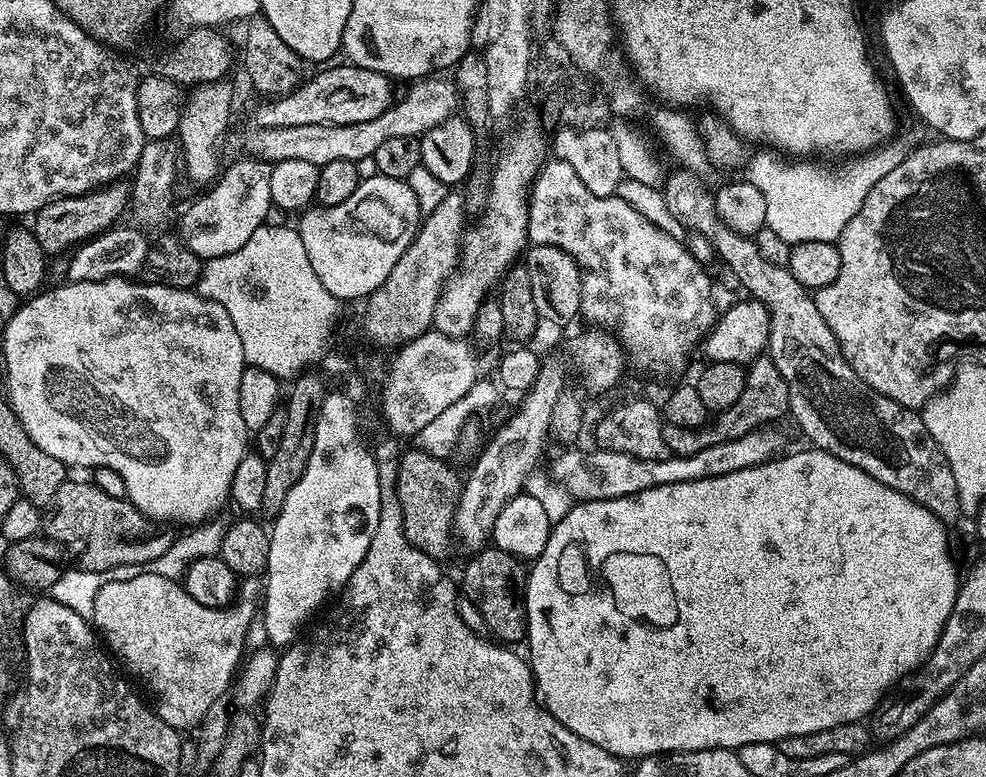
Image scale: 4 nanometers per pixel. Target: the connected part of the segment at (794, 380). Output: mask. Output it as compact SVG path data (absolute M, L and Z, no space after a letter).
M680 166L677 169L677 172L672 172L669 176L667 173L662 180L666 205L674 217L678 218L678 222L693 233L696 231L720 255L721 262L740 279L741 286L748 291L745 293L751 299L764 304L769 316L766 352L771 356L774 366L778 366L778 374L786 378L791 419L800 423L801 430L820 451L834 454L842 462L850 462L850 466L870 474L870 478L890 486L890 490L898 490L898 494L906 494L906 498L926 506L926 510L930 510L930 514L937 516L945 526L952 526L962 516L954 470L950 470L946 454L942 454L930 430L926 430L923 415L917 414L913 409L903 408L898 402L878 394L878 390L864 384L862 378L854 374L850 362L846 362L840 344L834 338L830 326L826 326L826 318L818 314L815 295L804 288L802 282L798 282L798 278L794 278L794 274L790 274L787 268L774 266L774 262L766 262L753 237L738 234L730 230L730 226L726 226L724 219L716 213L713 189L708 189L700 181L699 175L694 174L691 168Z

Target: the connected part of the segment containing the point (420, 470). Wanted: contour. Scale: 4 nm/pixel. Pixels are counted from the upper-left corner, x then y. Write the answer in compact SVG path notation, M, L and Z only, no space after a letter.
M413 447L413 452L405 451L400 458L397 478L398 500L402 506L402 522L404 533L408 541L418 550L422 550L427 556L435 560L443 561L444 555L452 548L452 532L456 528L456 511L458 510L462 476L451 468L449 461L439 460L421 447Z

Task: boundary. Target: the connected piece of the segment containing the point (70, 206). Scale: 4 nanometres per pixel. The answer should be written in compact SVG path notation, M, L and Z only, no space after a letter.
M120 178L113 180L110 184L93 188L91 192L83 192L80 196L61 196L58 200L51 200L34 216L34 220L36 220L34 231L38 238L38 246L42 246L44 253L52 258L62 255L64 251L67 253L107 232L119 221L116 219L126 212L129 204L129 185Z

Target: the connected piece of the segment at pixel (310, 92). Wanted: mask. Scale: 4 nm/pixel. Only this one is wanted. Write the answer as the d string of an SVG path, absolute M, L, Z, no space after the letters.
M353 64L336 66L304 81L290 95L263 101L254 112L252 122L259 131L288 126L357 125L368 122L385 112L392 103L389 77L377 71L366 70Z

